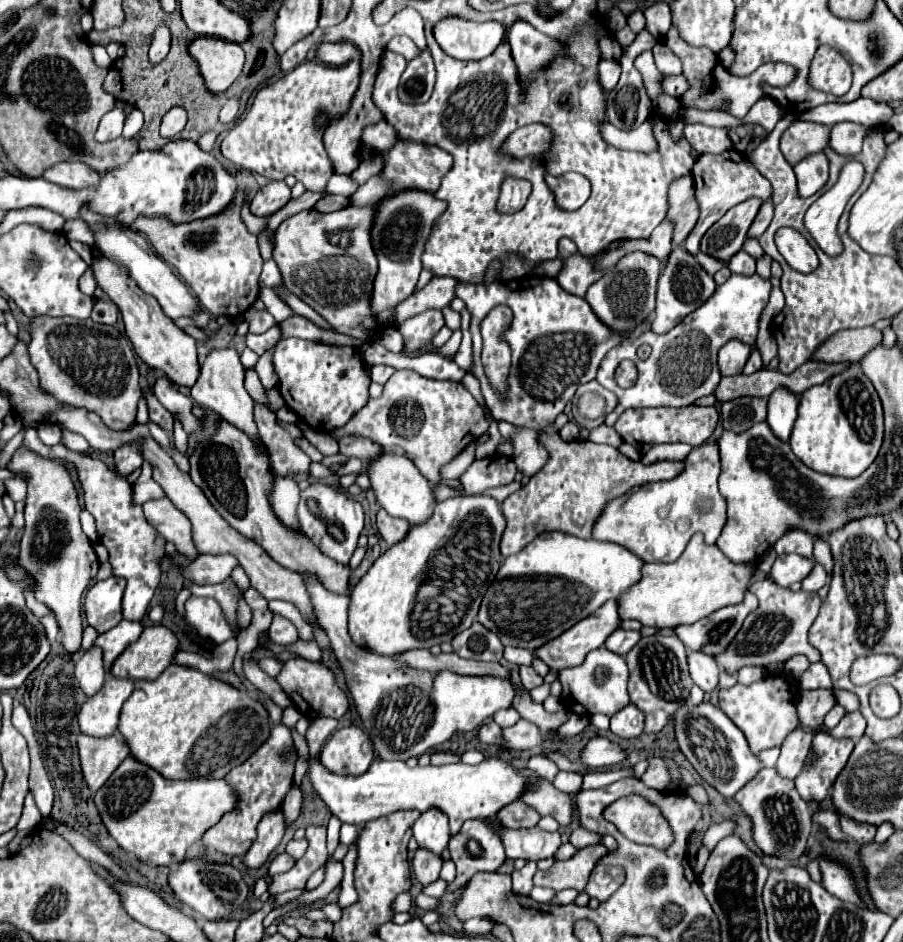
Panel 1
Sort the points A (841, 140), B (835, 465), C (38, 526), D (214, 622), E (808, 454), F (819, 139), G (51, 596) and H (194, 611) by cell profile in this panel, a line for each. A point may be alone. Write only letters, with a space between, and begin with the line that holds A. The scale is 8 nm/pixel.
A
B E
C G
D H
F

